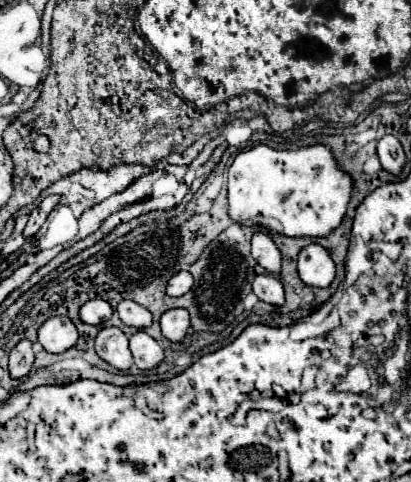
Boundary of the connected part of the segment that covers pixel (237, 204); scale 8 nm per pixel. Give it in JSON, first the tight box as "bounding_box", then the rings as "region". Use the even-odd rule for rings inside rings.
{"bounding_box":[228,145,352,237],"region":[[[256,145],[236,155],[228,171],[228,215],[232,221],[246,227],[264,227],[268,233],[286,237],[326,237],[344,219],[352,195],[350,177],[340,171],[332,151],[324,145],[304,147],[296,151],[276,151],[266,145]]]}

